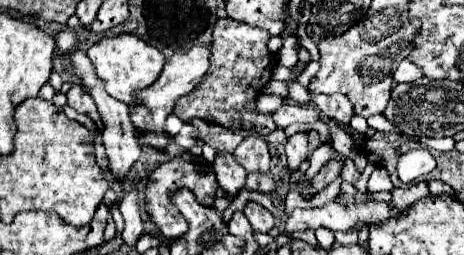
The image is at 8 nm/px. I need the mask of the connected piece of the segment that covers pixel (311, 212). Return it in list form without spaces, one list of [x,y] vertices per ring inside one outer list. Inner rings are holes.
[[[340,193],[334,201],[320,209],[294,209],[286,221],[286,229],[290,235],[294,231],[318,227],[328,227],[330,231],[348,231],[358,229],[360,223],[374,225],[376,221],[394,217],[396,213],[398,209],[394,209],[390,203],[368,201],[362,193],[358,193],[358,197]]]

